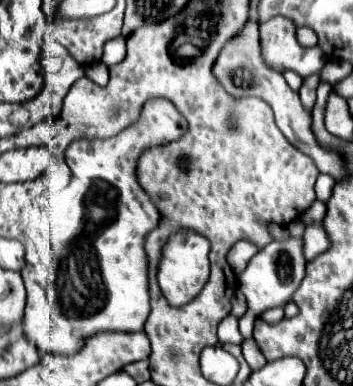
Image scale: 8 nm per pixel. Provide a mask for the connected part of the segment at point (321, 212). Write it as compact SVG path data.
M315 200L312 205L302 214L301 220L306 224L321 222L326 214L326 204Z

